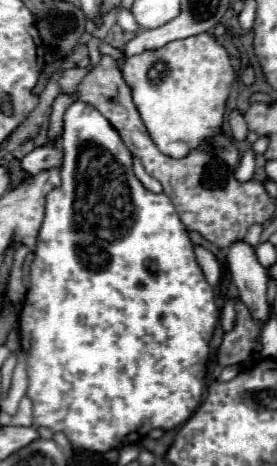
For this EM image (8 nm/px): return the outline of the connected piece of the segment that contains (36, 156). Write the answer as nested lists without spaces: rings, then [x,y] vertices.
[[[56,146],[56,148],[34,148],[30,154],[26,154],[22,160],[20,160],[20,168],[28,174],[38,174],[42,170],[48,170],[48,168],[60,168],[60,160],[62,160],[62,148]]]

